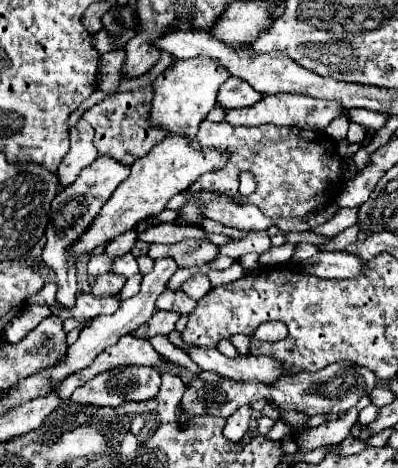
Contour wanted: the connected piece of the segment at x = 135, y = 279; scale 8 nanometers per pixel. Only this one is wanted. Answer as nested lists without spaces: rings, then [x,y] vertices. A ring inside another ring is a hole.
[[[136,274],[128,279],[119,292],[119,301],[129,299],[138,294],[143,276]]]

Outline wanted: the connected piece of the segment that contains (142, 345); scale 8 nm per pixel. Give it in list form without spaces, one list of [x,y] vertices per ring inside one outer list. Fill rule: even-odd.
[[[124,335],[116,345],[104,349],[104,353],[100,353],[92,361],[92,365],[88,365],[80,373],[68,375],[68,379],[56,383],[52,389],[60,395],[62,401],[66,401],[74,393],[74,389],[82,387],[84,383],[88,383],[96,375],[100,375],[104,371],[110,371],[110,369],[118,369],[118,367],[130,367],[130,365],[152,367],[152,369],[158,369],[160,373],[168,371],[168,365],[164,361],[164,357],[154,351],[150,341]]]

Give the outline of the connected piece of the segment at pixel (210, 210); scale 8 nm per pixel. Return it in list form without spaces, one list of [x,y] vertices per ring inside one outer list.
[[[200,193],[200,197],[204,201],[204,215],[228,227],[264,231],[272,225],[272,221],[268,221],[268,217],[264,217],[254,205],[236,205],[228,197],[212,193]]]

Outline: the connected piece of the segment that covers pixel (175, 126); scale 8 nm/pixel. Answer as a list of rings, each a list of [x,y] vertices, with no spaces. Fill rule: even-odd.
[[[196,57],[192,61],[176,61],[172,69],[166,69],[154,81],[154,99],[148,123],[162,129],[166,135],[182,135],[194,139],[198,133],[198,125],[216,105],[218,89],[228,77],[230,73],[226,69],[220,69],[220,65],[216,65],[214,61],[204,61],[204,57]]]

